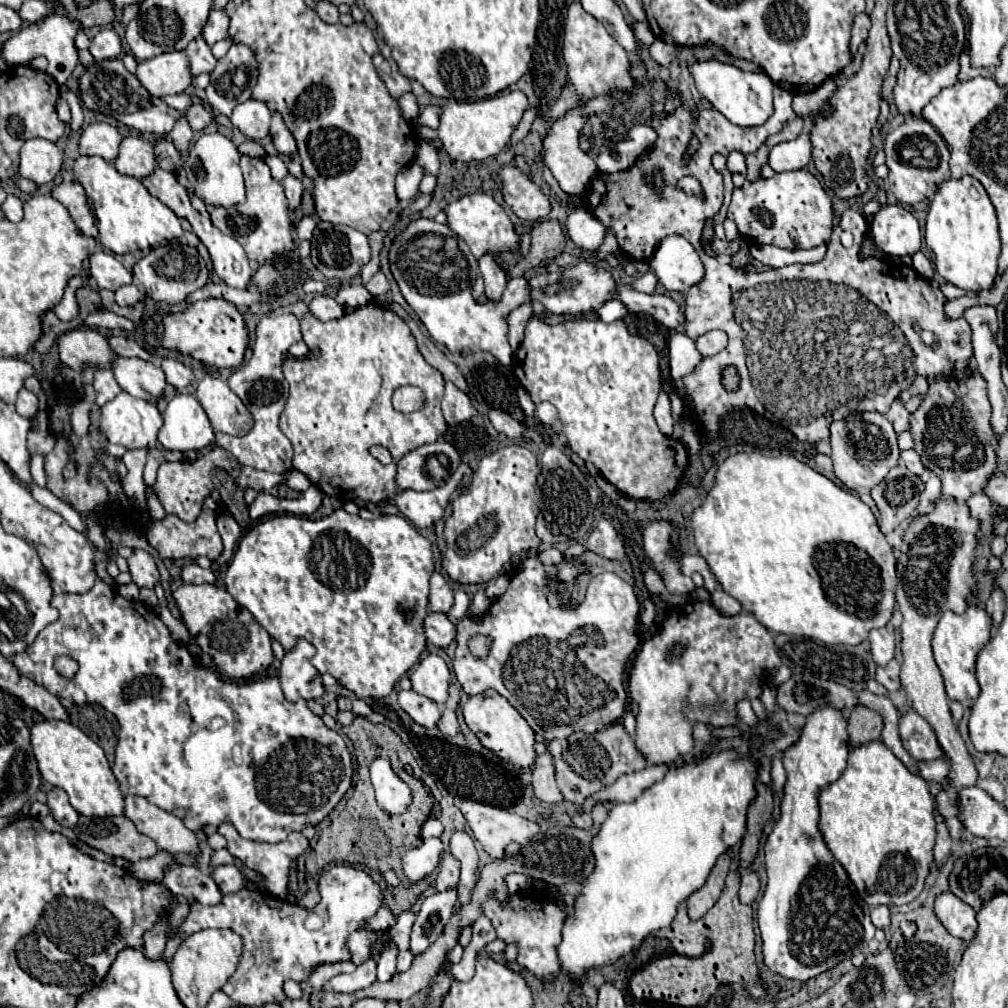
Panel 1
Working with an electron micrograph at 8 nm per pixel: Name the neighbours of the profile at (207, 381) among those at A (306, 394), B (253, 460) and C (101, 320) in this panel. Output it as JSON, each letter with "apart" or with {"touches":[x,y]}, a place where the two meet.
{"A":"apart","B":{"touches":[244,406]},"C":"apart"}

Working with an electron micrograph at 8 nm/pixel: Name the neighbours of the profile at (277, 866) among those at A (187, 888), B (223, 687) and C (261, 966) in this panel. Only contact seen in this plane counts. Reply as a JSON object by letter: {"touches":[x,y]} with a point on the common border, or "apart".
{"A":"apart","B":{"touches":[256,840]},"C":{"touches":[272,894]}}

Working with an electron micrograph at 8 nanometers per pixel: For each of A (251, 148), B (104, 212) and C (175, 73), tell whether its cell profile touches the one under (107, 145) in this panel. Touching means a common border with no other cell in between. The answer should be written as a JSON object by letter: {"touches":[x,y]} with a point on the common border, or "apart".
{"A":"apart","B":{"touches":[98,156]},"C":"apart"}

